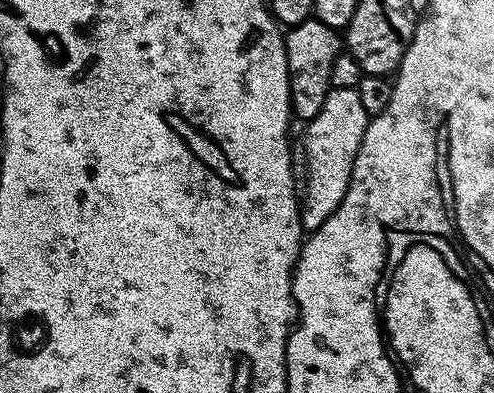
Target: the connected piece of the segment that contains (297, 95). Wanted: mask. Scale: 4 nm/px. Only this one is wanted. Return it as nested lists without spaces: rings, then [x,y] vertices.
[[[313,16],[306,22],[289,27],[284,37],[290,73],[290,108],[295,119],[309,120],[316,116],[316,112],[320,112],[320,108],[324,108],[324,100],[332,89],[332,60],[343,53],[344,42],[339,31]]]

